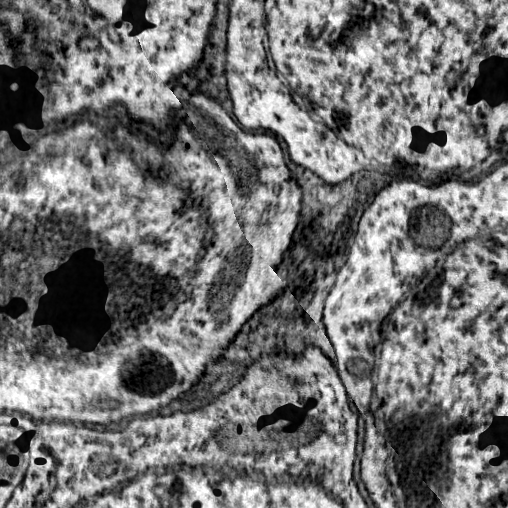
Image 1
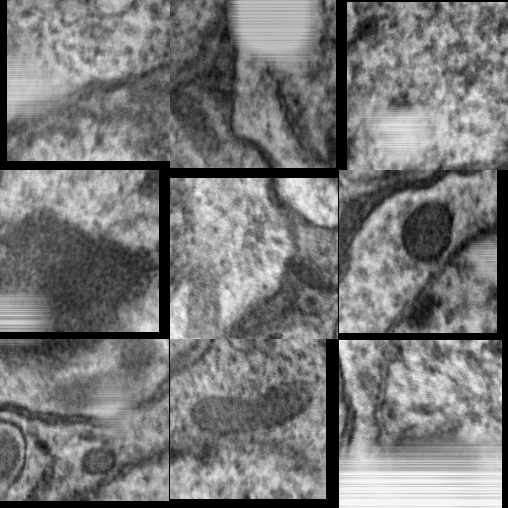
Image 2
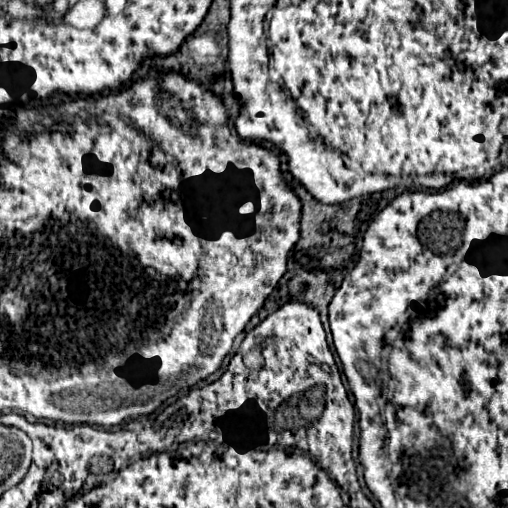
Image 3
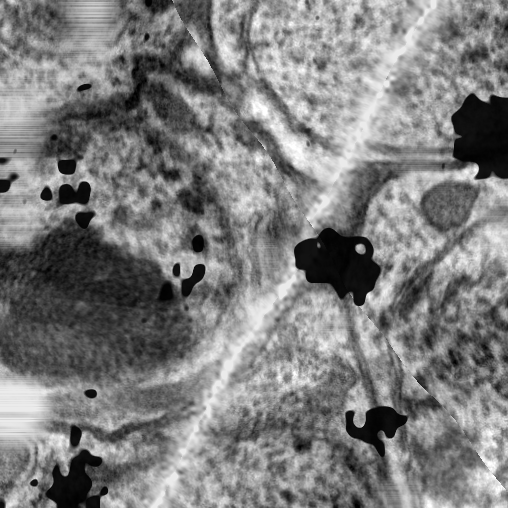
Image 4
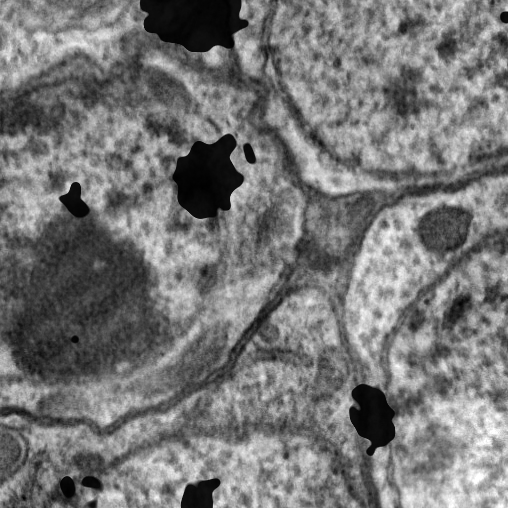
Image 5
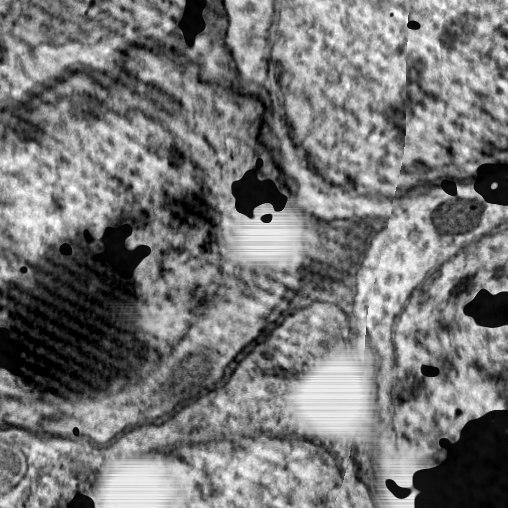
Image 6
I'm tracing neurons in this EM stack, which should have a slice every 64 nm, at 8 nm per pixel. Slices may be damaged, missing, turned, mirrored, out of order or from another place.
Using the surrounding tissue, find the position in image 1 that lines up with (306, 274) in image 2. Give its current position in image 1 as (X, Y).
(310, 239)

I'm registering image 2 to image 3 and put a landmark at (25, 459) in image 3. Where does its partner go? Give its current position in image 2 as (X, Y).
(18, 455)

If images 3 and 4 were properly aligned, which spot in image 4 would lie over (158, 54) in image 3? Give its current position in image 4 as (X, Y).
(159, 66)

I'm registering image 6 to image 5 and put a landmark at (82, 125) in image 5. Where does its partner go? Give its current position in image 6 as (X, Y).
(84, 144)

